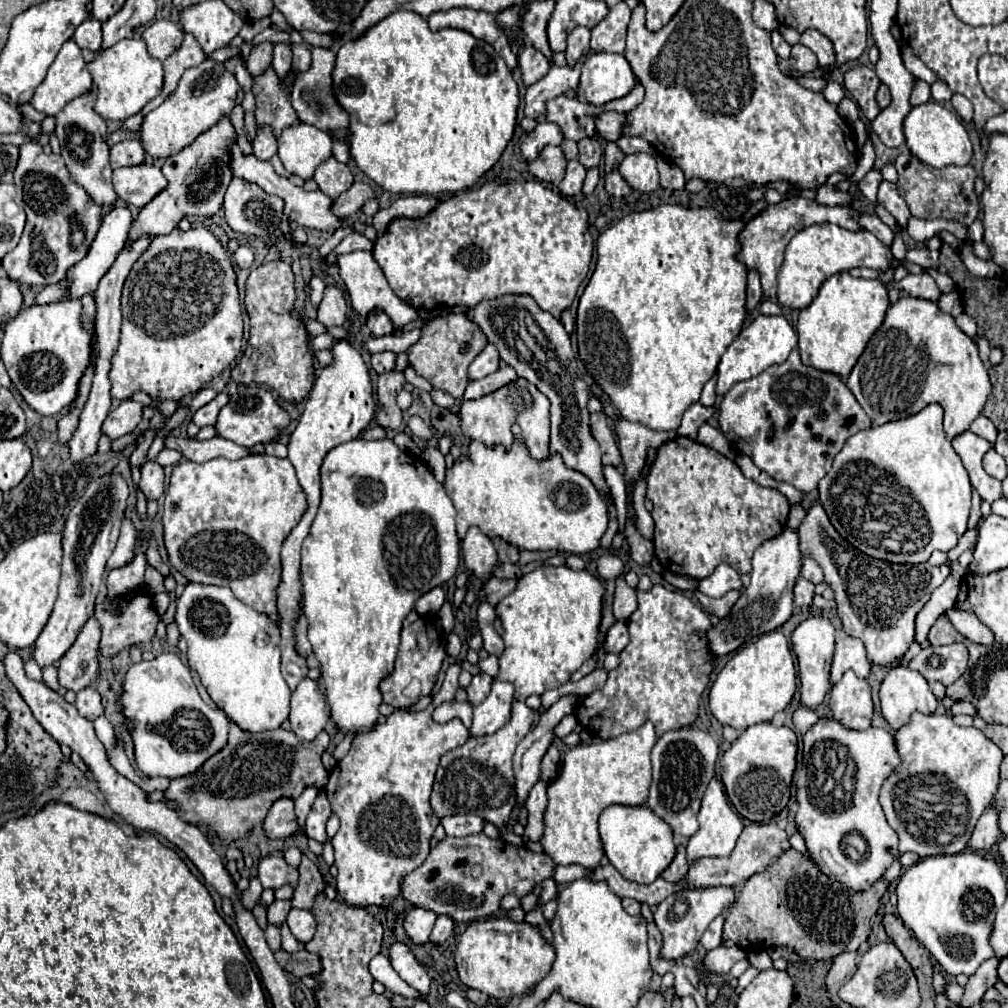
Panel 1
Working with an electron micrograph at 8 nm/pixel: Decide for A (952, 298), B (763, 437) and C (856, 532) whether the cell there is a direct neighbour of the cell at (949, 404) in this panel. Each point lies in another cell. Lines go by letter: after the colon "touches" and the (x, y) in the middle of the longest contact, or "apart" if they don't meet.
A: touches (943, 310)
B: touches (858, 402)
C: touches (918, 412)

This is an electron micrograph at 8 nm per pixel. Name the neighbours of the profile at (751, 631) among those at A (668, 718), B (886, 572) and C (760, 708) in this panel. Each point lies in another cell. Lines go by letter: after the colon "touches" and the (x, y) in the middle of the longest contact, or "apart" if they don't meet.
A: touches (709, 643)
B: touches (798, 543)
C: touches (756, 638)

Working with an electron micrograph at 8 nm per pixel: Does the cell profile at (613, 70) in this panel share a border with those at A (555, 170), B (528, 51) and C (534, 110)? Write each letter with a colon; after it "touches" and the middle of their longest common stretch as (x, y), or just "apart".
A: apart
B: apart
C: touches (580, 72)

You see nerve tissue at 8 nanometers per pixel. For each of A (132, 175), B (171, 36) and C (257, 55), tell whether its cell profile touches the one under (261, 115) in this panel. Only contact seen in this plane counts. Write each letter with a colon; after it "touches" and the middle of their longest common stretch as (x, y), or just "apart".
A: apart
B: apart
C: touches (262, 72)

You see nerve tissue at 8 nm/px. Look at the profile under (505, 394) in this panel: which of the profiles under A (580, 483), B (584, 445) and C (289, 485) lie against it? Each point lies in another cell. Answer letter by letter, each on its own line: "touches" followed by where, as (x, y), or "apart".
A: touches (512, 444)
B: touches (548, 410)
C: apart

